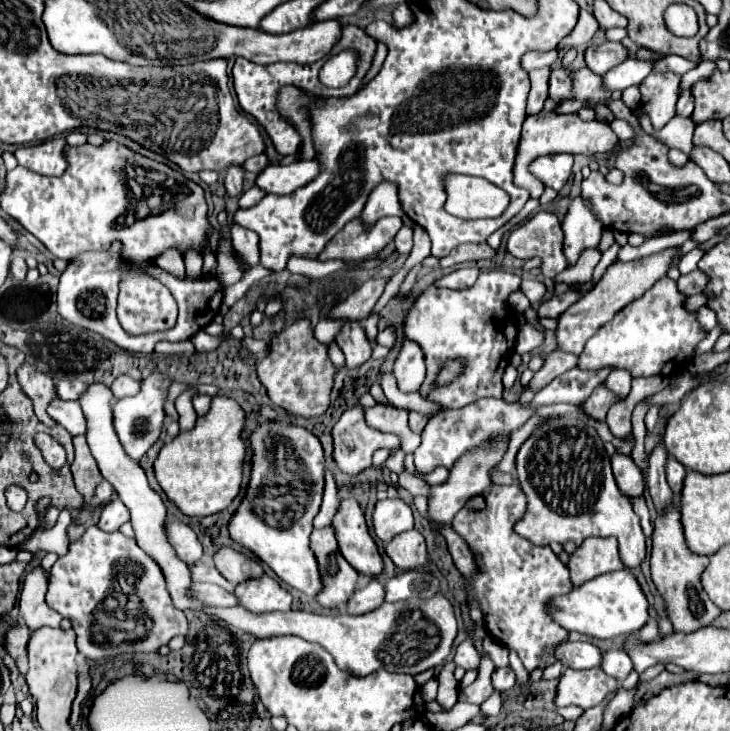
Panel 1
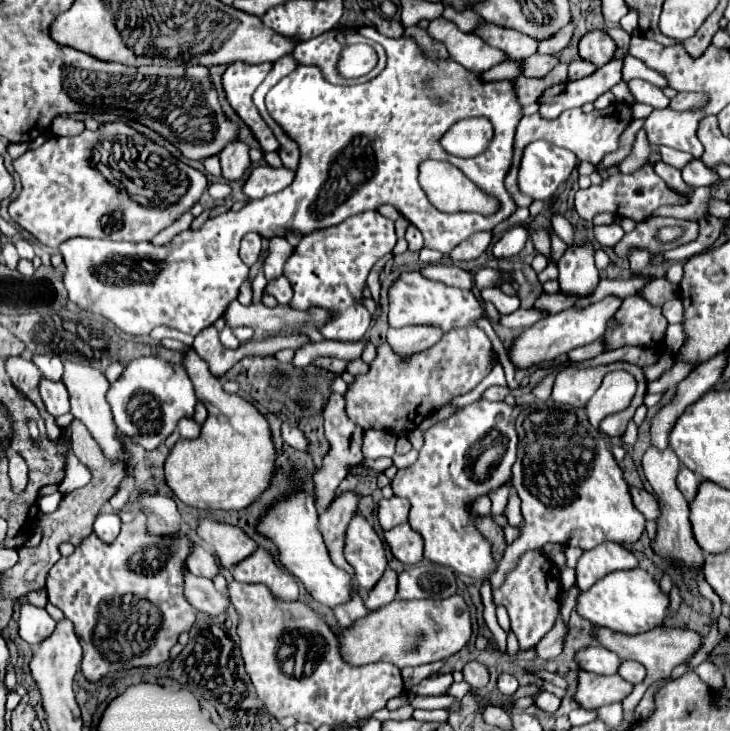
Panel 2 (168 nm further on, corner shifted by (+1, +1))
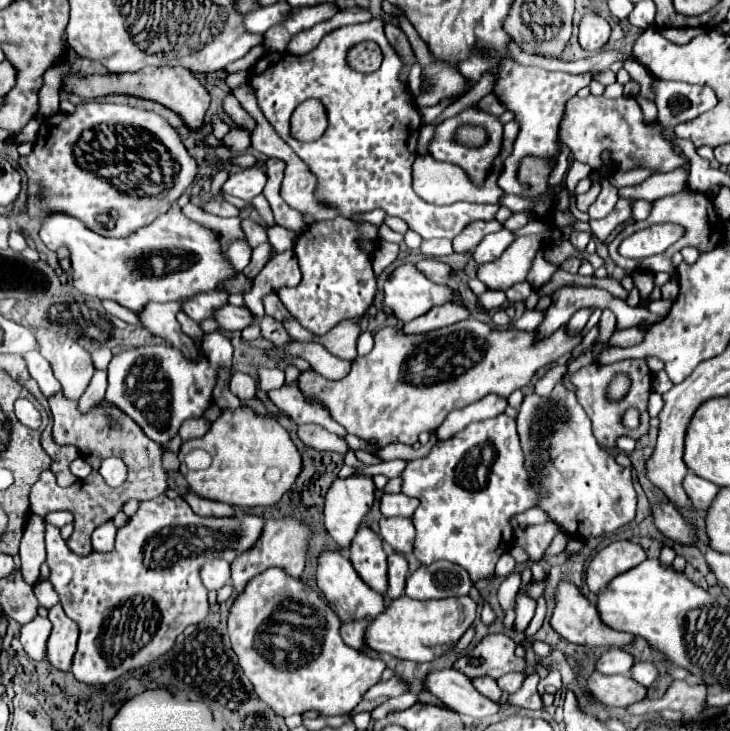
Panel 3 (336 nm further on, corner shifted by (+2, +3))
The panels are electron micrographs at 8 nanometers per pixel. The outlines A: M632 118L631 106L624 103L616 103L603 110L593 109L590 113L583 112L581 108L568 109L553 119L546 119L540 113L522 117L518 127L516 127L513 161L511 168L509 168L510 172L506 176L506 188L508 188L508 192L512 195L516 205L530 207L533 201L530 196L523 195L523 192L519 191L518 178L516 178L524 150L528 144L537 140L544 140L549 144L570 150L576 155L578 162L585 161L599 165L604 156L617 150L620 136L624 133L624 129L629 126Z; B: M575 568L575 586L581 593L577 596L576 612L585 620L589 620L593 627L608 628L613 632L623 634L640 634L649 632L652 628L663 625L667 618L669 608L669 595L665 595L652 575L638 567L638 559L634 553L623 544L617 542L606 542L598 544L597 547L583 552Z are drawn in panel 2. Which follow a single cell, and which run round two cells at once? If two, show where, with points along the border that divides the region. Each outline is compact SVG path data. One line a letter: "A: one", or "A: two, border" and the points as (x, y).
A: one
B: two, border (637, 567), (610, 571), (581, 592)

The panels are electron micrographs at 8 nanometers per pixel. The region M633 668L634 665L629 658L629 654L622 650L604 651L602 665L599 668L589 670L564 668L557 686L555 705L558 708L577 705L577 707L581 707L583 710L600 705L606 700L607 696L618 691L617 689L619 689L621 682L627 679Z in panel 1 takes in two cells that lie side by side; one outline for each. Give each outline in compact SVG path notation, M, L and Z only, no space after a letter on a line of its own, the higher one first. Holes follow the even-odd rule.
M622 650L604 651L602 665L600 666L607 675L614 677L616 681L620 682L625 681L634 668L633 662L629 658L629 654Z
M564 668L557 686L555 705L558 708L577 705L583 710L600 705L607 696L615 694L621 685L599 668L570 669Z

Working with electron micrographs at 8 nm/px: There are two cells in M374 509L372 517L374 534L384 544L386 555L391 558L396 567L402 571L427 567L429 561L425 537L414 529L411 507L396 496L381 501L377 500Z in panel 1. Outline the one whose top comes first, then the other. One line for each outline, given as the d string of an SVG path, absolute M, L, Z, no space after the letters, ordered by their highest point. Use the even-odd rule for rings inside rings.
M398 496L377 500L373 512L373 529L375 536L387 544L393 537L414 528L411 507Z
M417 529L403 531L384 544L386 555L399 570L407 571L429 565L425 537Z

